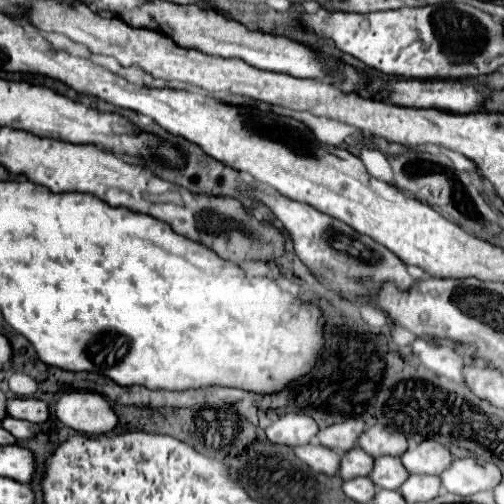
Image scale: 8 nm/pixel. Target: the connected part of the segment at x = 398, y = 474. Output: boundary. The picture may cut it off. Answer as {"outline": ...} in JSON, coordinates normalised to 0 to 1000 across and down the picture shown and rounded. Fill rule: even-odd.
{"outline":[[[782,905],[746,909],[742,933],[734,940],[734,948],[746,964],[770,968],[770,972],[790,972],[794,960],[806,952],[806,944],[813,944],[813,940],[806,937],[806,929],[798,929],[794,909],[782,909]]]}

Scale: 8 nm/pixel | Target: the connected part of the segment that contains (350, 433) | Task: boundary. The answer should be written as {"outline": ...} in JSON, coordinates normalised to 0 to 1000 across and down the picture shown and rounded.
{"outline":[[[683,833],[675,841],[659,841],[647,853],[635,853],[631,873],[639,885],[659,889],[667,897],[690,897],[706,885],[710,865],[726,853],[718,833]]]}

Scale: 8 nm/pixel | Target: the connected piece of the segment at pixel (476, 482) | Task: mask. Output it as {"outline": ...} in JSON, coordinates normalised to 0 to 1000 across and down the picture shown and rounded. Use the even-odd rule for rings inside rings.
{"outline":[[[944,909],[901,913],[889,933],[873,940],[877,964],[909,984],[933,984],[956,972],[980,972],[996,956],[996,937],[984,921],[952,917]]]}

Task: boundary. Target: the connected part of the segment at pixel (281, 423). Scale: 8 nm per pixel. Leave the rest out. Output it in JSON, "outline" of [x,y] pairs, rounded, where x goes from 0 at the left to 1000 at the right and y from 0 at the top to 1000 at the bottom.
{"outline":[[[563,821],[556,825],[540,845],[528,849],[528,865],[544,881],[567,881],[567,885],[591,885],[611,881],[631,861],[627,837],[607,821]]]}

